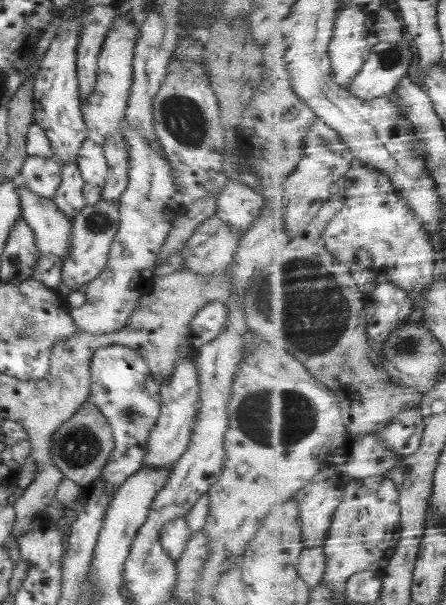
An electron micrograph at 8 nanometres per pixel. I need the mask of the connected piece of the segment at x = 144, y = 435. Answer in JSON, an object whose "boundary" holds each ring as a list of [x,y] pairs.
{"boundary":[[[112,344],[98,348],[90,360],[90,373],[87,401],[94,403],[96,409],[106,417],[114,439],[114,448],[100,476],[112,492],[117,492],[130,475],[144,467],[148,437],[161,411],[160,386],[152,378],[148,362],[142,354],[125,345]]]}

